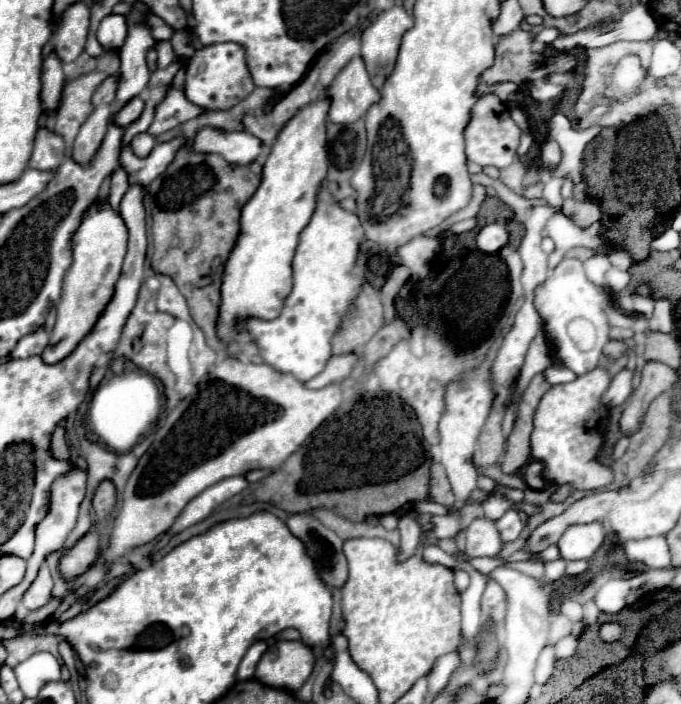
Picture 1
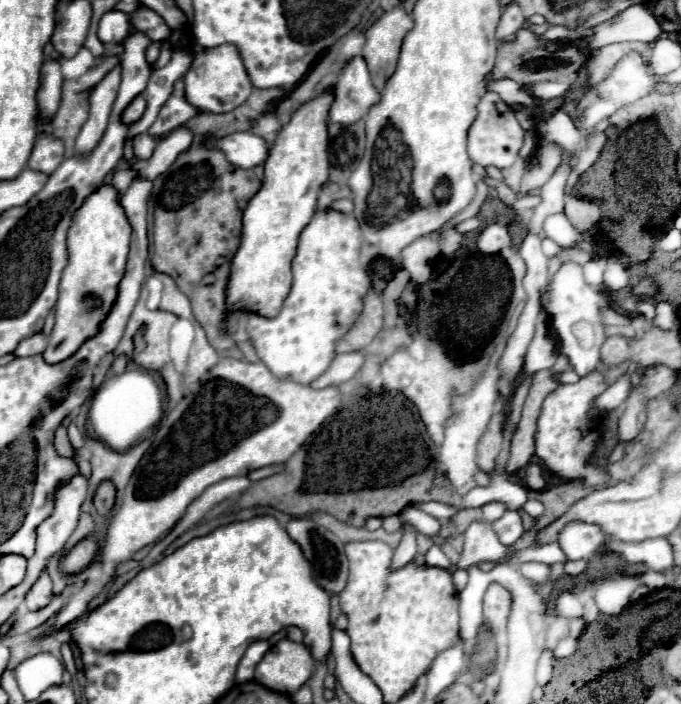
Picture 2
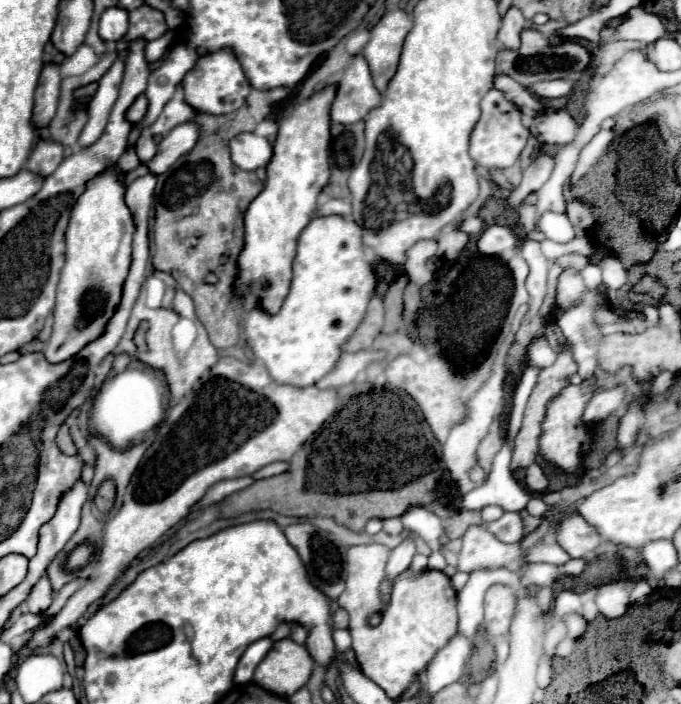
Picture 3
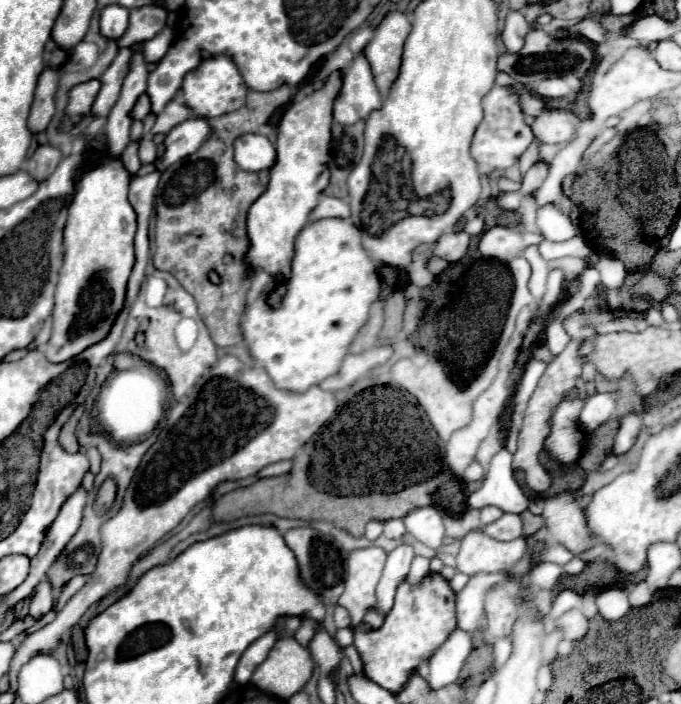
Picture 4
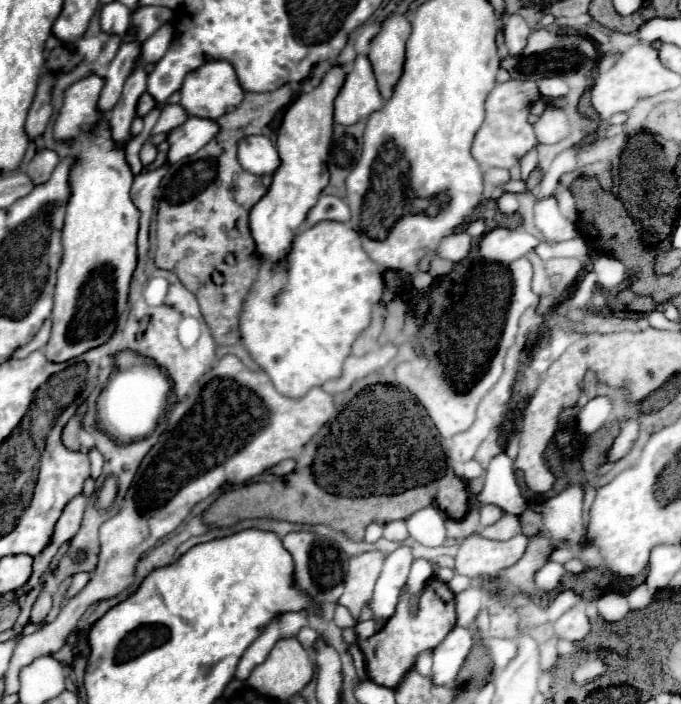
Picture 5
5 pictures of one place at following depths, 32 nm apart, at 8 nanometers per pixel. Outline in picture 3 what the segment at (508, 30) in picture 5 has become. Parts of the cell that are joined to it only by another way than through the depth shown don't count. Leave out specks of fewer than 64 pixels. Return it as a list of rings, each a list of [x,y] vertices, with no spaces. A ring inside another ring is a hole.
[[[510,8],[506,16],[502,18],[502,26],[498,30],[498,40],[502,42],[504,48],[516,50],[520,46],[520,34],[526,28],[526,18],[518,8]]]

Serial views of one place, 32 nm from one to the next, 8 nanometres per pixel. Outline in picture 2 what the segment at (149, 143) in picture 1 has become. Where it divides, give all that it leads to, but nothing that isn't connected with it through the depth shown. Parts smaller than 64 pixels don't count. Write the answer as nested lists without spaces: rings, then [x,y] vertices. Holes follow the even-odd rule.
[[[138,134],[134,138],[134,154],[136,154],[136,158],[140,158],[140,160],[150,158],[154,148],[156,148],[156,142],[154,142],[154,138],[150,134]]]

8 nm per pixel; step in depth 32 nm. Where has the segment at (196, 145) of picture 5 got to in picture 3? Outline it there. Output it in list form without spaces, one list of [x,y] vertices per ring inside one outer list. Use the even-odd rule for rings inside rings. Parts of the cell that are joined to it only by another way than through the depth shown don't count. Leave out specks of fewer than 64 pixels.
[[[184,122],[184,124],[176,126],[170,134],[164,136],[164,140],[158,146],[156,156],[146,166],[150,168],[152,174],[166,172],[178,158],[182,158],[194,150],[198,138],[200,138],[200,124]]]

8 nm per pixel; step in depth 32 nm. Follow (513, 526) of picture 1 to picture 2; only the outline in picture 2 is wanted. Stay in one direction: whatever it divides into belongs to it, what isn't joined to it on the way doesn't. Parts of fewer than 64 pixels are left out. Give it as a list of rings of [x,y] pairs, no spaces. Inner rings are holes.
[[[507,510],[500,520],[492,524],[502,544],[514,544],[523,534],[524,527],[518,511]]]

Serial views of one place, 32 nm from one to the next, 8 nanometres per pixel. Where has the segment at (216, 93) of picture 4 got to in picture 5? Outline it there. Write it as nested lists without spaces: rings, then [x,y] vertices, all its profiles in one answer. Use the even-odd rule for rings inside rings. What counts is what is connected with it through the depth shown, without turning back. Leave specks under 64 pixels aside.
[[[224,60],[206,62],[198,70],[190,72],[184,78],[184,84],[180,88],[180,104],[184,106],[184,110],[190,116],[198,116],[198,118],[212,118],[212,120],[220,118],[220,116],[236,110],[240,106],[242,98],[244,98],[244,90],[236,78],[236,72]]]

